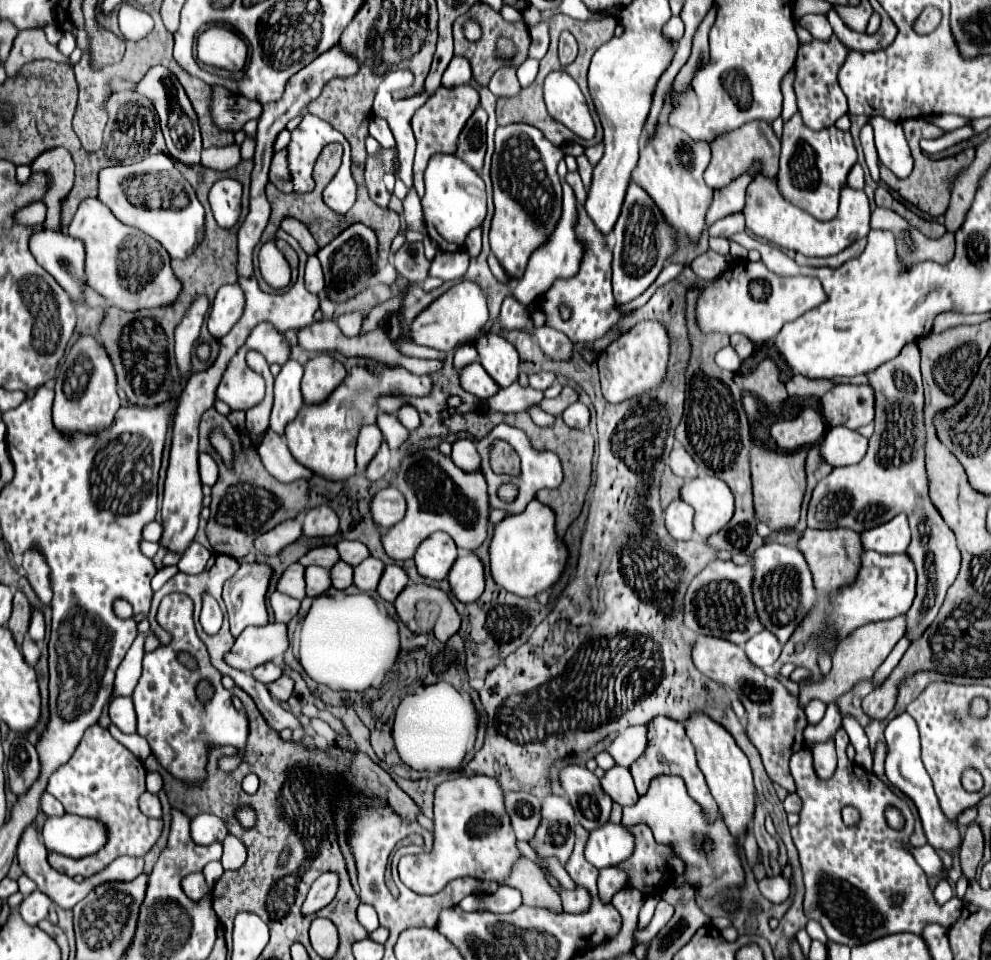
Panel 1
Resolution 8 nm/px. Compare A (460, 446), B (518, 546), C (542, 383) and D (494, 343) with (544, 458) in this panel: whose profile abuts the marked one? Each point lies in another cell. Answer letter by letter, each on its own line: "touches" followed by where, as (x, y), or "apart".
A: touches (478, 454)
B: touches (523, 510)
C: apart
D: apart

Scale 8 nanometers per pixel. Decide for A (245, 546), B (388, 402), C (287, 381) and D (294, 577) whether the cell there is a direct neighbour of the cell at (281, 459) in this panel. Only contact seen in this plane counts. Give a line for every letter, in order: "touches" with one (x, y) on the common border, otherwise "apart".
A: touches (271, 474)
B: apart
C: touches (275, 432)
D: apart

